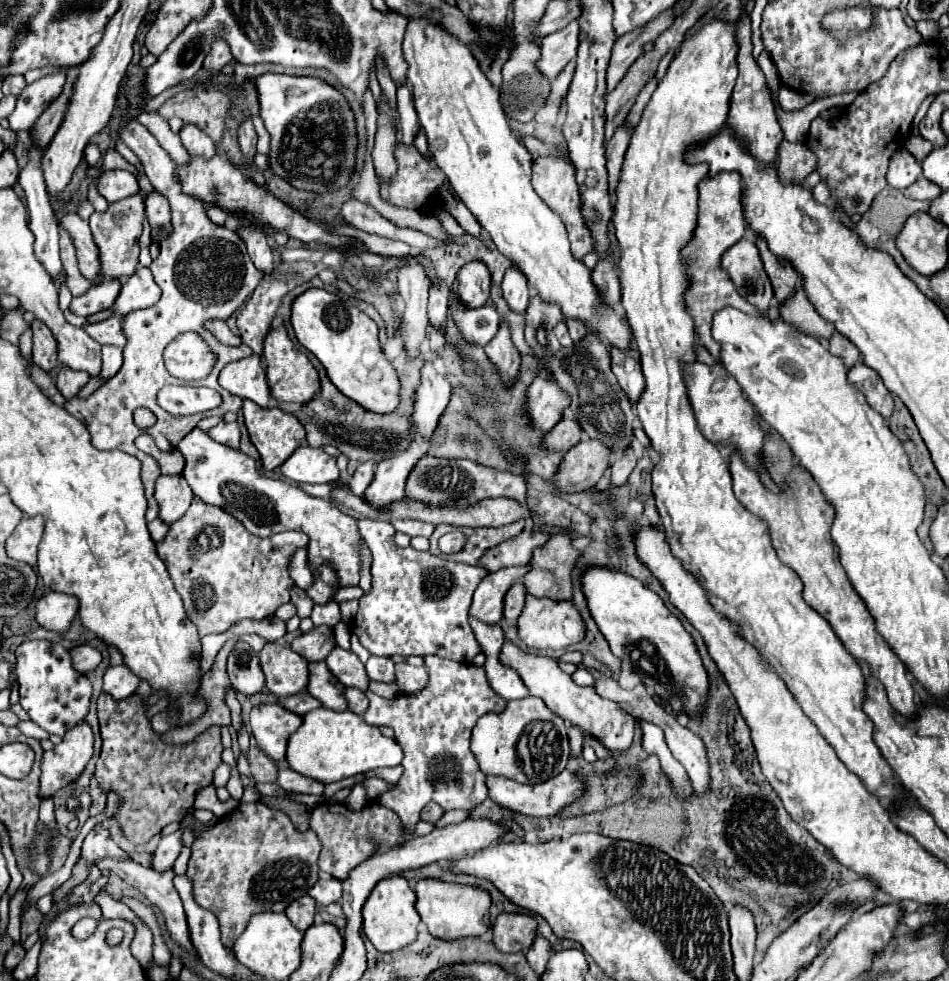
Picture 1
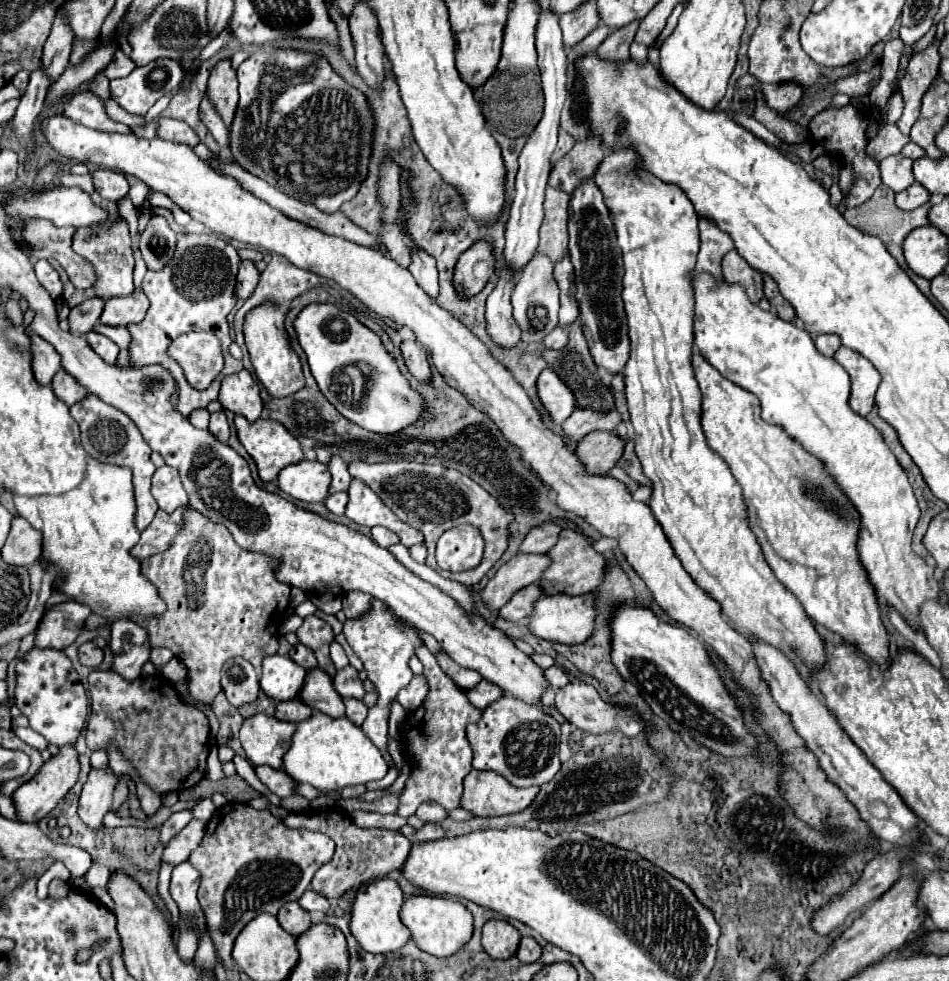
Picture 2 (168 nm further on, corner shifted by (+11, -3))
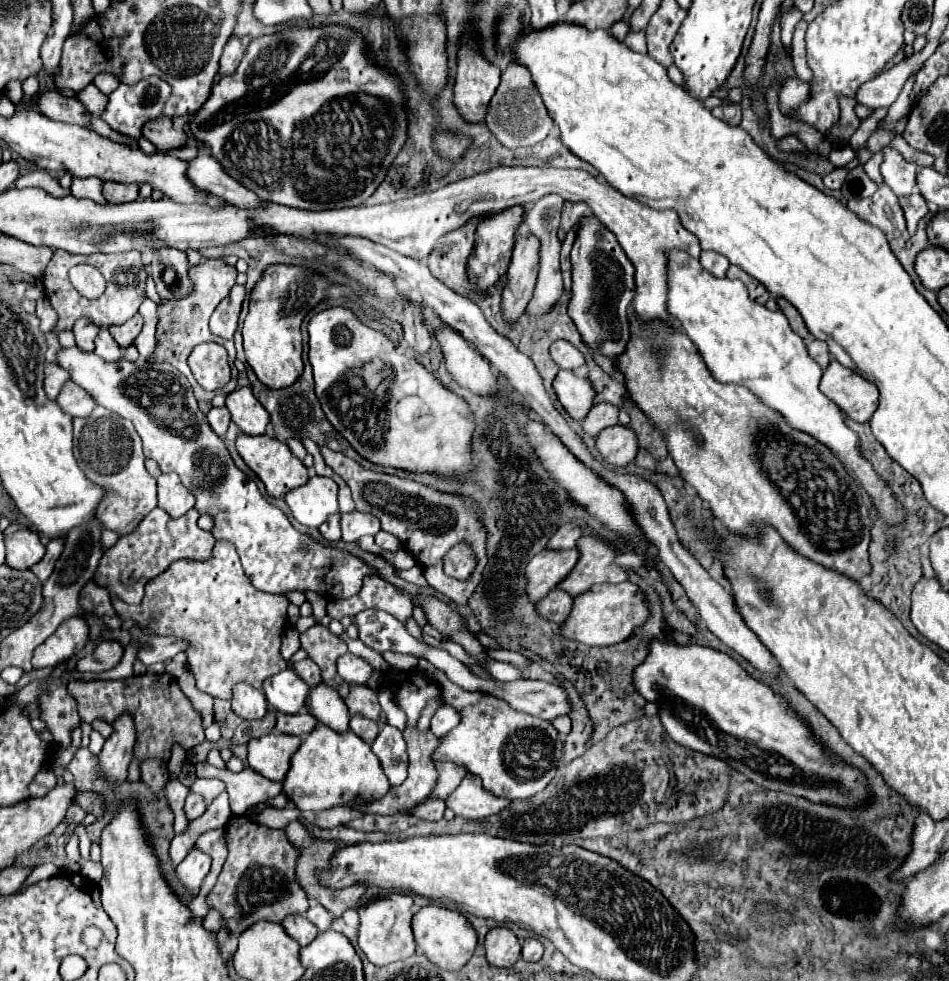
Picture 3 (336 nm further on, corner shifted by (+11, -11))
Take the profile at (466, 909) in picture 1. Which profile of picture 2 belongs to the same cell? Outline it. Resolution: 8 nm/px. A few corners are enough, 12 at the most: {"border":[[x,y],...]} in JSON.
{"border":[[414,895],[402,923],[414,943],[450,957],[472,937],[470,911],[452,899]]}

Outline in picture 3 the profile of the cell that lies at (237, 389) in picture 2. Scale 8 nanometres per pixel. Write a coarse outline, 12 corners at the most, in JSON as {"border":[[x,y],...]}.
{"border":[[250,387],[226,395],[232,421],[262,435],[270,417]]}

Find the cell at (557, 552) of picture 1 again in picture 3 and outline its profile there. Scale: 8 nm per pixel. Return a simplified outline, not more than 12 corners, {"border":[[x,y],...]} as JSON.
{"border":[[598,537],[576,541],[578,561],[556,585],[572,597],[622,583],[616,551]]}

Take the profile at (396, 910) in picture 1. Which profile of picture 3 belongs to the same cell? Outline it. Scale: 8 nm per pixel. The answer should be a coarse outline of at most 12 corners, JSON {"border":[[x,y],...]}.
{"border":[[412,897],[358,907],[358,945],[374,965],[414,955]]}

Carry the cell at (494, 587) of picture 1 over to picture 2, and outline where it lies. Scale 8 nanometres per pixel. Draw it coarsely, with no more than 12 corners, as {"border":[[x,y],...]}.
{"border":[[516,553],[482,591],[498,611],[524,585],[538,583],[550,557]]}

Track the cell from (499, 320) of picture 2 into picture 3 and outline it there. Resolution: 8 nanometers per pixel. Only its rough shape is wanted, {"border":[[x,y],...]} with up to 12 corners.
{"border":[[518,235],[502,317],[518,323],[536,285],[536,237]]}

